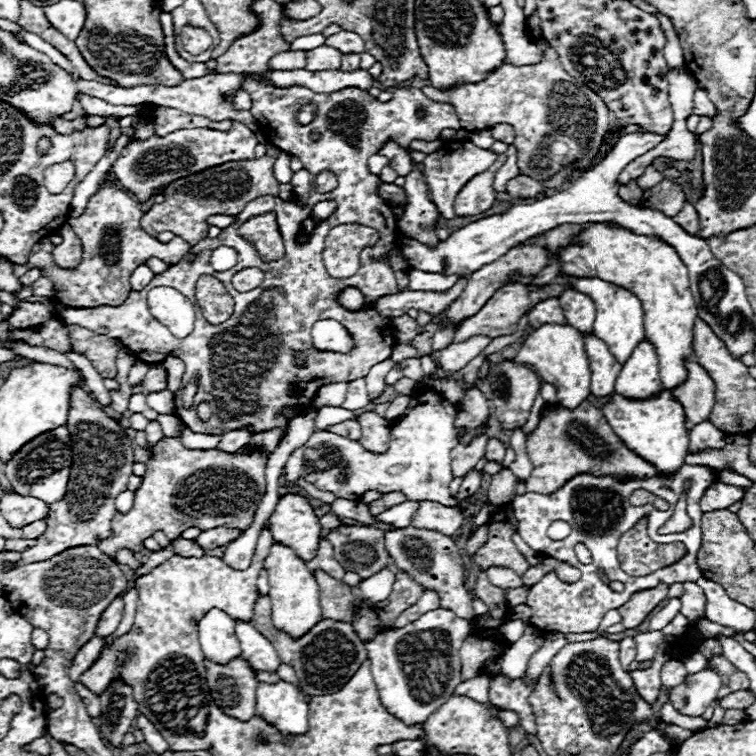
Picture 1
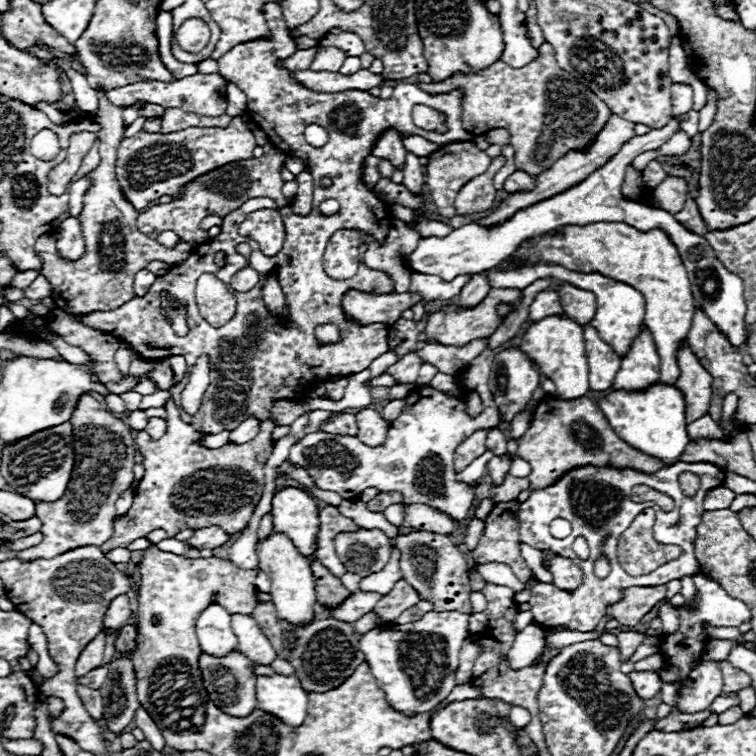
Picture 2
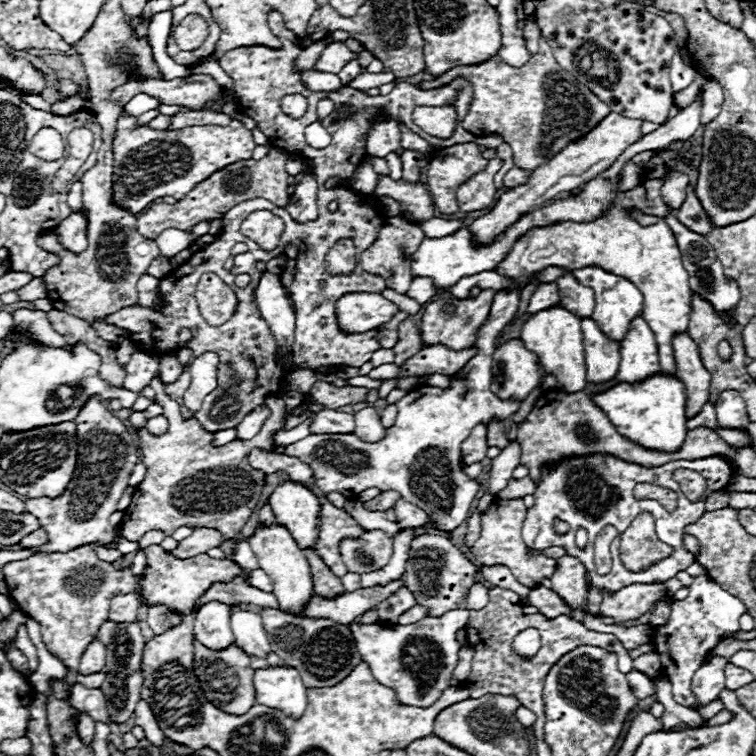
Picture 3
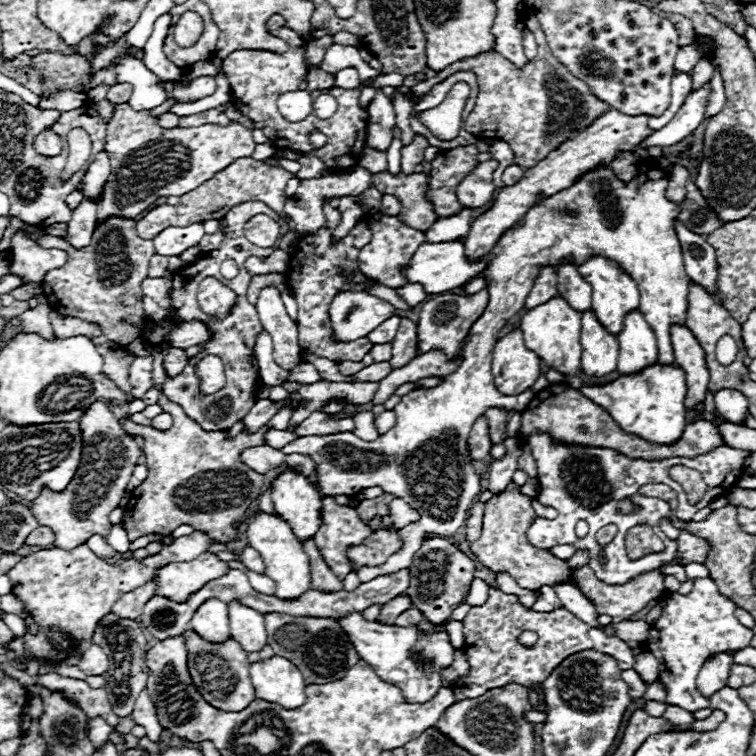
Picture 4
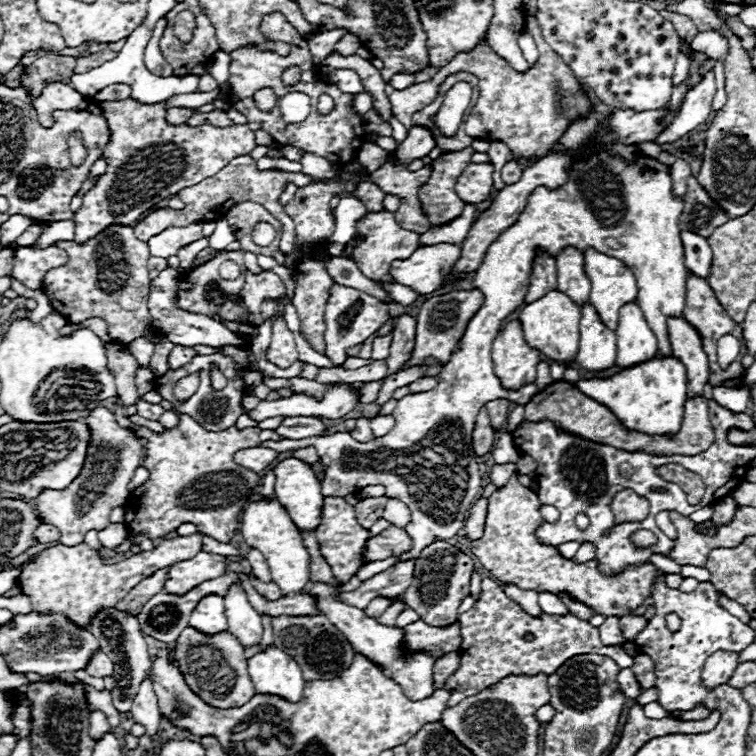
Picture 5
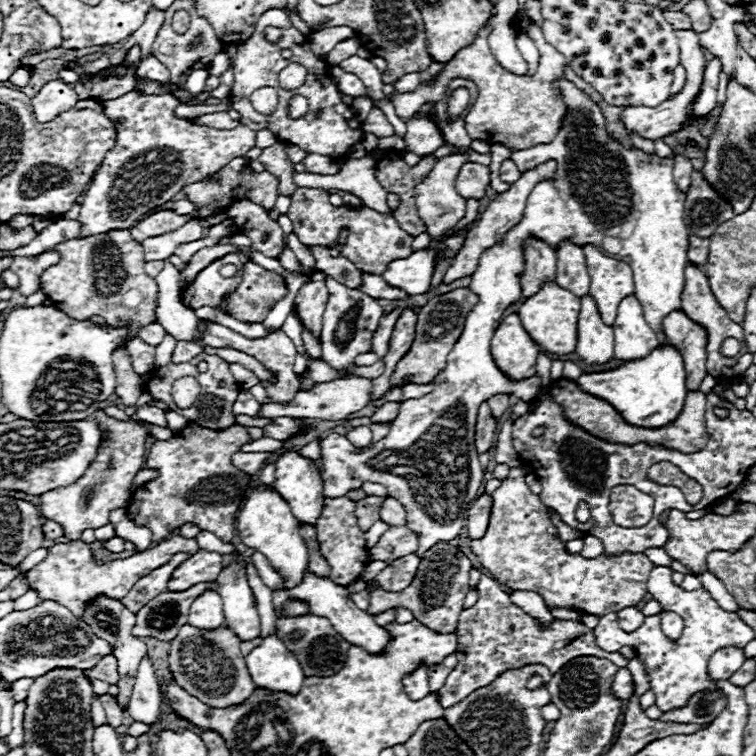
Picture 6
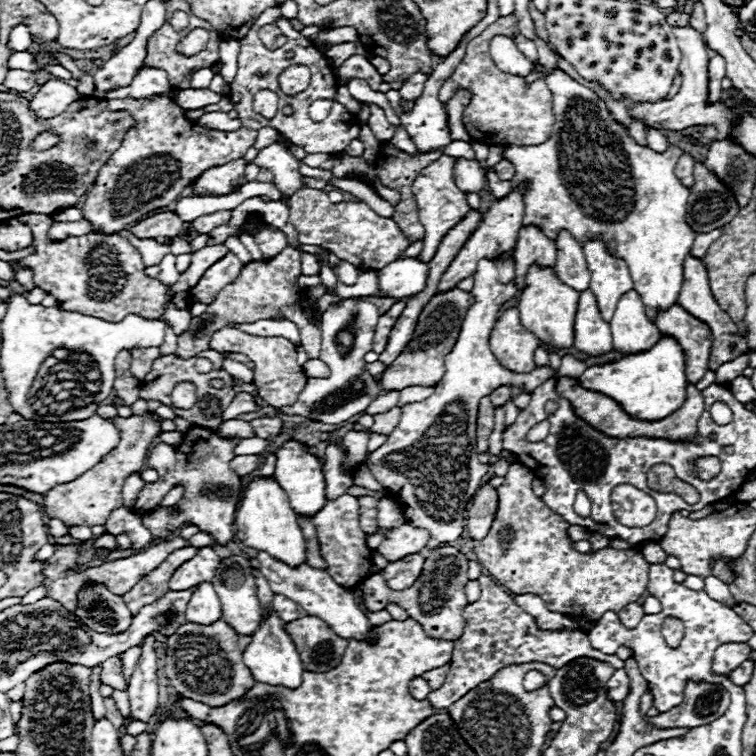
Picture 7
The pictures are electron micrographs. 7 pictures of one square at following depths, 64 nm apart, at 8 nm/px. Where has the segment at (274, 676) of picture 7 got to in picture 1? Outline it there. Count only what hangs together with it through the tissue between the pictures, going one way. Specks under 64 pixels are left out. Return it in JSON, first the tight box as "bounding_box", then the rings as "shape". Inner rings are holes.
{"bounding_box":[256,682,308,736],"shape":[[[260,682],[256,690],[256,714],[284,736],[308,732],[308,704],[304,702],[304,694],[288,682]]]}

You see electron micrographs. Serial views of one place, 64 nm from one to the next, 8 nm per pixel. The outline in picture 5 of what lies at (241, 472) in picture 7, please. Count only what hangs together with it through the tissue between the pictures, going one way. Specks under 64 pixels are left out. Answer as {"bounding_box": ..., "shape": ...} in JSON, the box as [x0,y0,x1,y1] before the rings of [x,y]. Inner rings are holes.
{"bounding_box":[234,446,278,474],"shape":[[[256,446],[256,448],[244,448],[240,450],[234,460],[238,464],[242,464],[244,468],[250,468],[252,472],[258,472],[262,474],[262,470],[266,470],[274,460],[276,460],[278,452],[272,450],[272,448],[262,448],[262,446]]]}

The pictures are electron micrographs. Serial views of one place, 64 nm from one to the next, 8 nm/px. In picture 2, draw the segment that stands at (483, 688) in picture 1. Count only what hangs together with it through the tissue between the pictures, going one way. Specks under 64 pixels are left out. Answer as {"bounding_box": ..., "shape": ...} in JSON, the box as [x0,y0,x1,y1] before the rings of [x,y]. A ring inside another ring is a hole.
{"bounding_box":[438,684,484,708],"shape":[[[460,684],[460,686],[456,686],[454,690],[452,690],[452,694],[442,702],[442,704],[438,704],[440,708],[446,704],[446,702],[452,702],[452,700],[466,700],[466,698],[476,698],[476,700],[482,700],[484,696],[482,696],[482,692],[480,692],[480,688],[476,688],[474,684]]]}

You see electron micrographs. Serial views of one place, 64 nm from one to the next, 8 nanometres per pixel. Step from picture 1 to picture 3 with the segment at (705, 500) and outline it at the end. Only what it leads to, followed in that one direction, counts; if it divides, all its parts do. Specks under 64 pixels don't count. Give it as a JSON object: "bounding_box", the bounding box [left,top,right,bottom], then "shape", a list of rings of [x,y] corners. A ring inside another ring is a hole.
{"bounding_box":[704,490,730,510],"shape":[[[718,490],[718,492],[712,492],[706,498],[704,506],[706,506],[706,510],[718,510],[718,508],[726,508],[728,506],[728,500],[730,500],[728,490]]]}

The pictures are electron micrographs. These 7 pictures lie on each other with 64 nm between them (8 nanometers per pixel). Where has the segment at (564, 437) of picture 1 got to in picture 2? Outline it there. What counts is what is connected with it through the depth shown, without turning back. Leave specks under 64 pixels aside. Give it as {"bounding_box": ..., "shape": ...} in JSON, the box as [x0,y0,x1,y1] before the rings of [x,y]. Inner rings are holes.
{"bounding_box":[518,396,662,492],"shape":[[[544,396],[534,412],[534,420],[530,422],[530,428],[520,438],[518,454],[524,460],[528,460],[532,466],[532,472],[528,476],[530,492],[548,488],[554,482],[558,482],[568,470],[588,466],[588,464],[612,466],[612,468],[634,468],[646,474],[658,472],[662,468],[660,460],[640,454],[638,450],[632,450],[624,440],[620,440],[616,432],[610,428],[602,410],[586,396],[572,402]]]}

